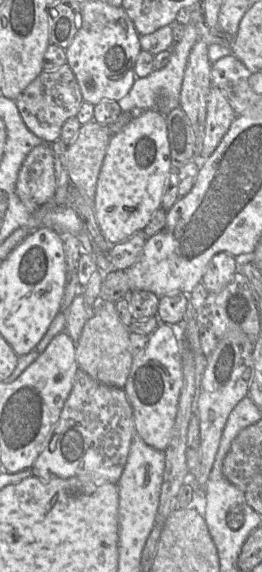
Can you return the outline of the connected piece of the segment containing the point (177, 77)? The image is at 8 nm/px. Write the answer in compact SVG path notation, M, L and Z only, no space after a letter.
M192 22L187 24L182 39L177 43L174 43L171 48L171 56L167 65L160 70L153 70L147 77L135 79L129 94L118 102L121 107L121 113L146 110L158 111L158 98L162 98L164 100L164 104L171 111L179 107L182 81L188 57L198 39L199 36L195 25Z

